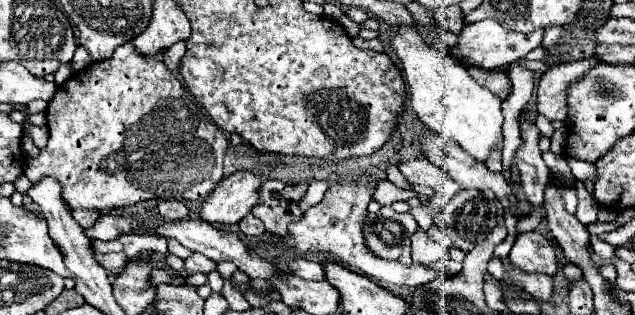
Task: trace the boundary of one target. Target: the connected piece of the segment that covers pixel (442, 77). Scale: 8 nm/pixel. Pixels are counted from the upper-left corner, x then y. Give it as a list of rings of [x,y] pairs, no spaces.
[[[412,26],[392,28],[390,44],[394,46],[404,68],[408,104],[430,130],[442,132],[458,142],[478,162],[486,162],[494,146],[504,144],[502,136],[502,102],[488,88],[480,86],[468,70],[458,64],[446,50],[434,50],[424,44],[422,36]]]

